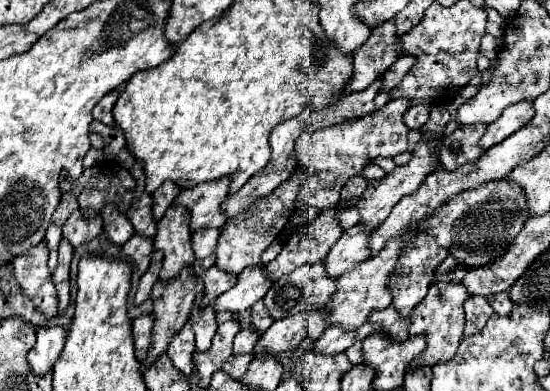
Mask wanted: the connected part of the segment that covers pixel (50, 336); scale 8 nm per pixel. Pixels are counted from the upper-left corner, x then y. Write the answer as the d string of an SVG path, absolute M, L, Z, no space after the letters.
M48 327L36 333L36 345L28 353L28 365L34 375L46 375L52 371L56 359L62 353L68 331L62 327Z

